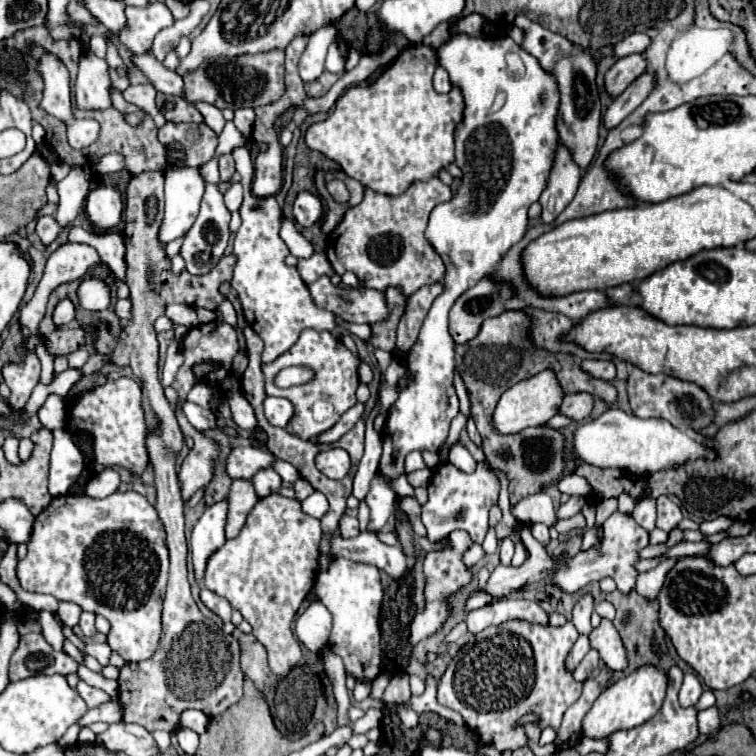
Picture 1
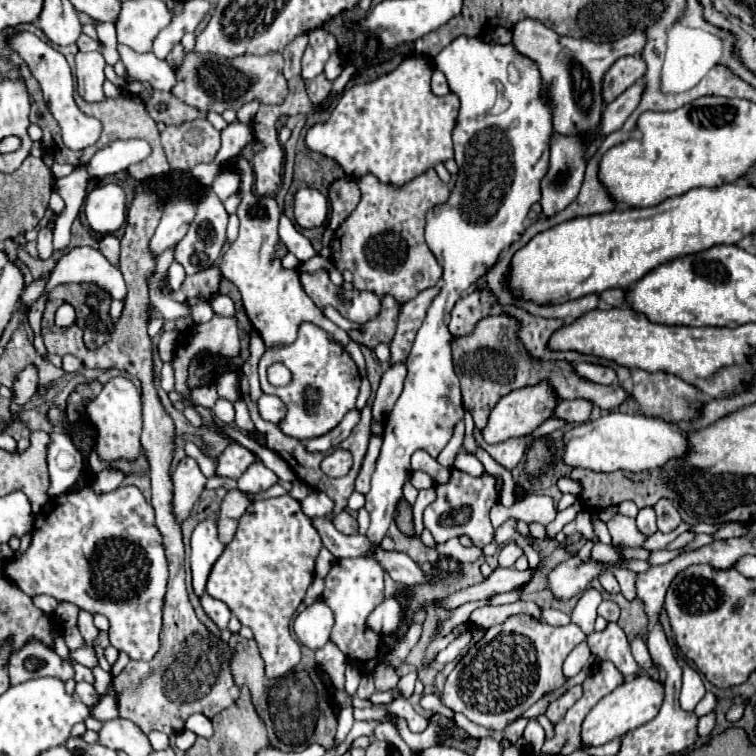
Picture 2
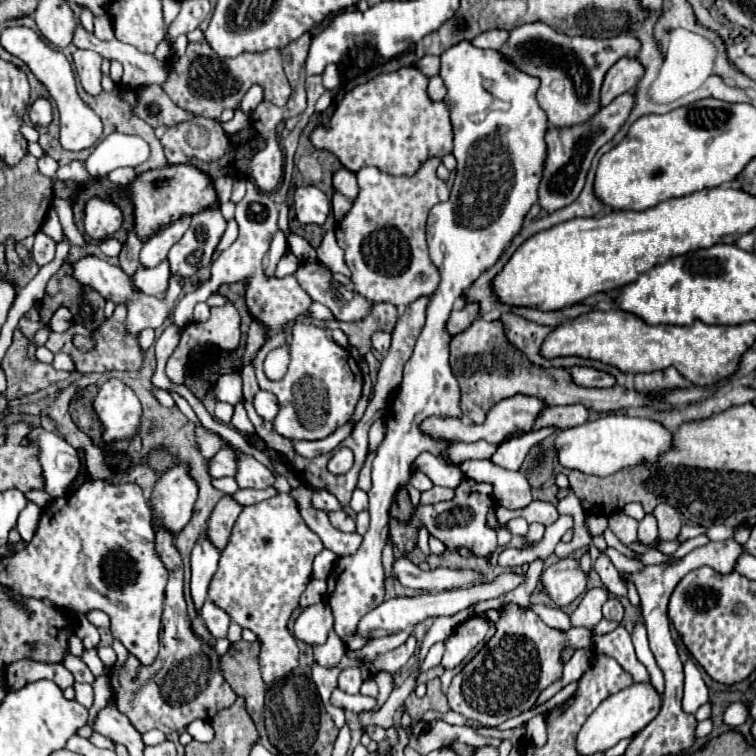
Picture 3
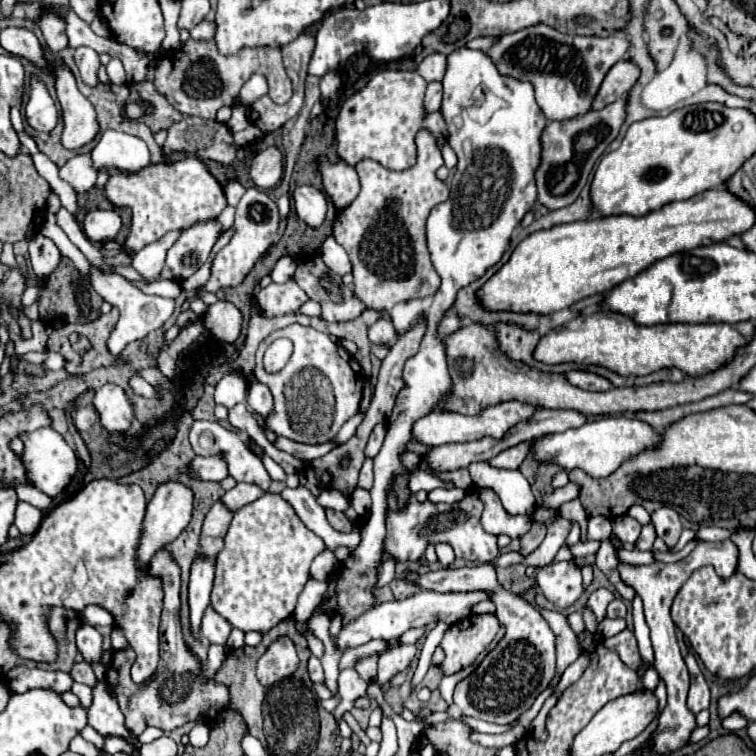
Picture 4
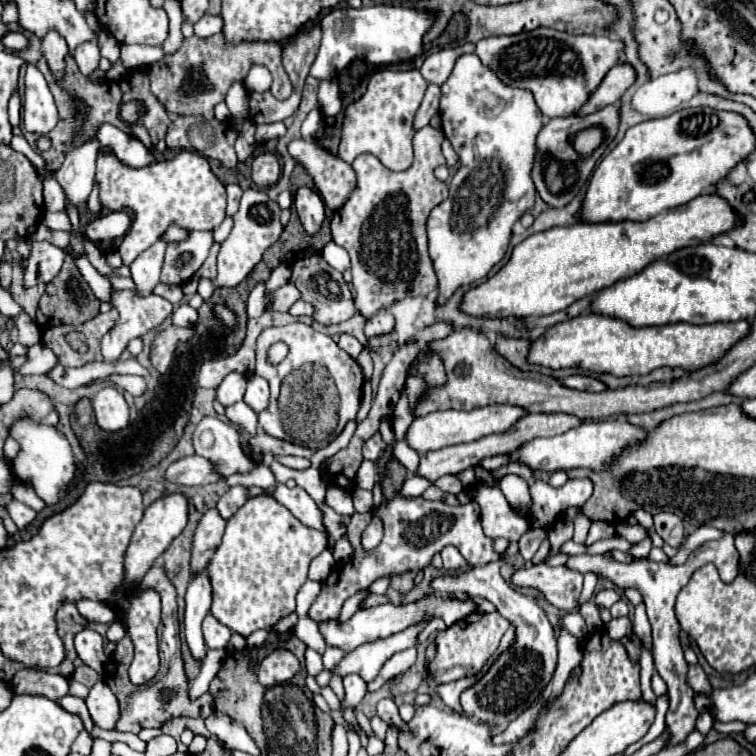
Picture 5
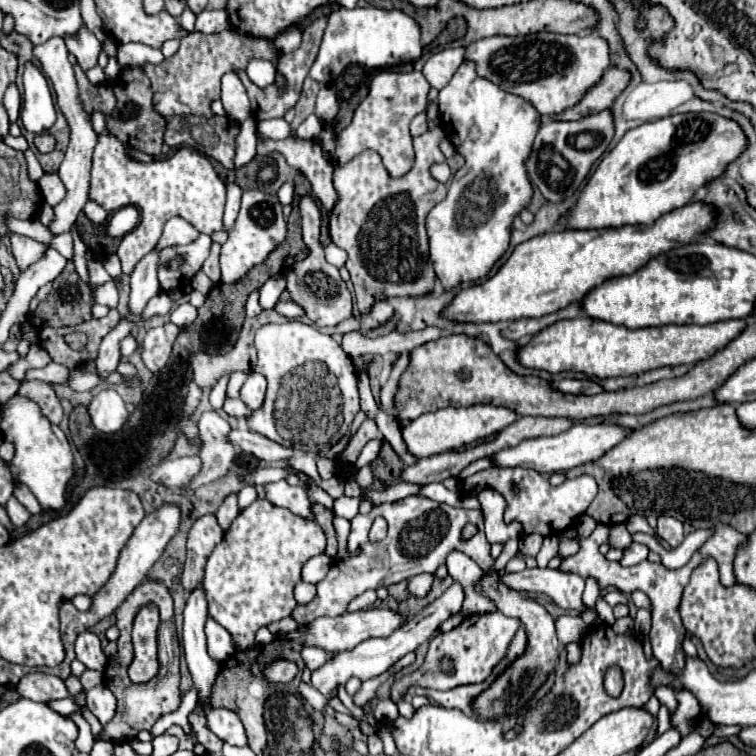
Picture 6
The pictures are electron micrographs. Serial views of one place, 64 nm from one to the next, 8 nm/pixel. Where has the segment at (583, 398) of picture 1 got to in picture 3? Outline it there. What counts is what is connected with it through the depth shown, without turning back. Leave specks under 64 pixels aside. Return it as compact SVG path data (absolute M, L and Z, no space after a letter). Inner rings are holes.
M568 404L568 406L548 406L538 416L534 430L542 426L556 426L560 430L580 426L588 420L588 408L582 404Z

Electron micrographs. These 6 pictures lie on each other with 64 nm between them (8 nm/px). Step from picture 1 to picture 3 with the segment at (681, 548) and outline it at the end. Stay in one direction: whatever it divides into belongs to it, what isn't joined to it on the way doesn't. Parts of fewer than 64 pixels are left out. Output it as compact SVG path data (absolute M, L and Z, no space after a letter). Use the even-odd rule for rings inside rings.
M656 548L648 550L646 554L642 554L642 562L644 562L644 564L666 564L668 560L670 560L670 556L662 554L662 552L656 550Z

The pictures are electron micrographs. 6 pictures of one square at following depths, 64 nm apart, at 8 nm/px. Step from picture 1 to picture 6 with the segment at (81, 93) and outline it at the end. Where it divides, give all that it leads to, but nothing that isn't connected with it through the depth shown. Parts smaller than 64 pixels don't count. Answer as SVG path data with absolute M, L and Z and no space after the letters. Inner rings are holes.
M82 28L82 36L74 36L74 38L70 36L70 40L66 40L66 46L76 56L78 66L82 70L88 70L98 64L100 42L96 40L96 36L88 28Z

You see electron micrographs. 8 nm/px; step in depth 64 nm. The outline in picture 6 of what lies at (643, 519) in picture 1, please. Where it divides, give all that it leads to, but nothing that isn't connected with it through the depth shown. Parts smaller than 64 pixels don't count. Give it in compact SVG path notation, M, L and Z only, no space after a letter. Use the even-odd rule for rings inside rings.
M630 546L630 548L624 550L624 558L620 560L620 564L622 566L634 566L634 564L646 560L648 552L650 552L648 546Z

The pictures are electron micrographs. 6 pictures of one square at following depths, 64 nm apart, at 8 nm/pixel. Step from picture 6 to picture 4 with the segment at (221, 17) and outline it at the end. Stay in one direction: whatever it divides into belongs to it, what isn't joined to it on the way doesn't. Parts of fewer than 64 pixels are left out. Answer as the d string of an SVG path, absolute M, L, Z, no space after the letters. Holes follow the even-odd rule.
M204 20L202 24L198 24L196 28L190 30L190 36L194 40L210 40L214 36L214 22L206 22Z

